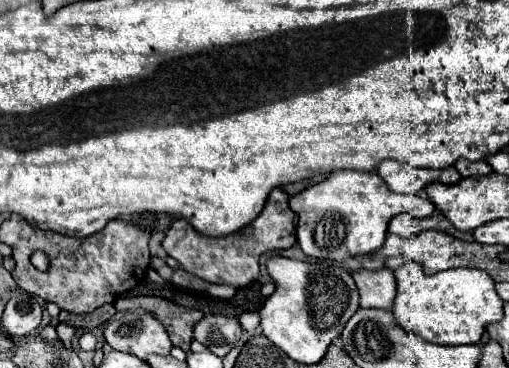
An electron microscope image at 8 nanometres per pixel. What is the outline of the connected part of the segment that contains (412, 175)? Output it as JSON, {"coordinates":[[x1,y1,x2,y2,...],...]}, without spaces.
{"coordinates":[[395,160,381,162,377,174,385,180,391,192,399,192,399,194,419,194,431,182,455,184,461,180,459,172,453,166,449,166,447,170,423,170]]}

